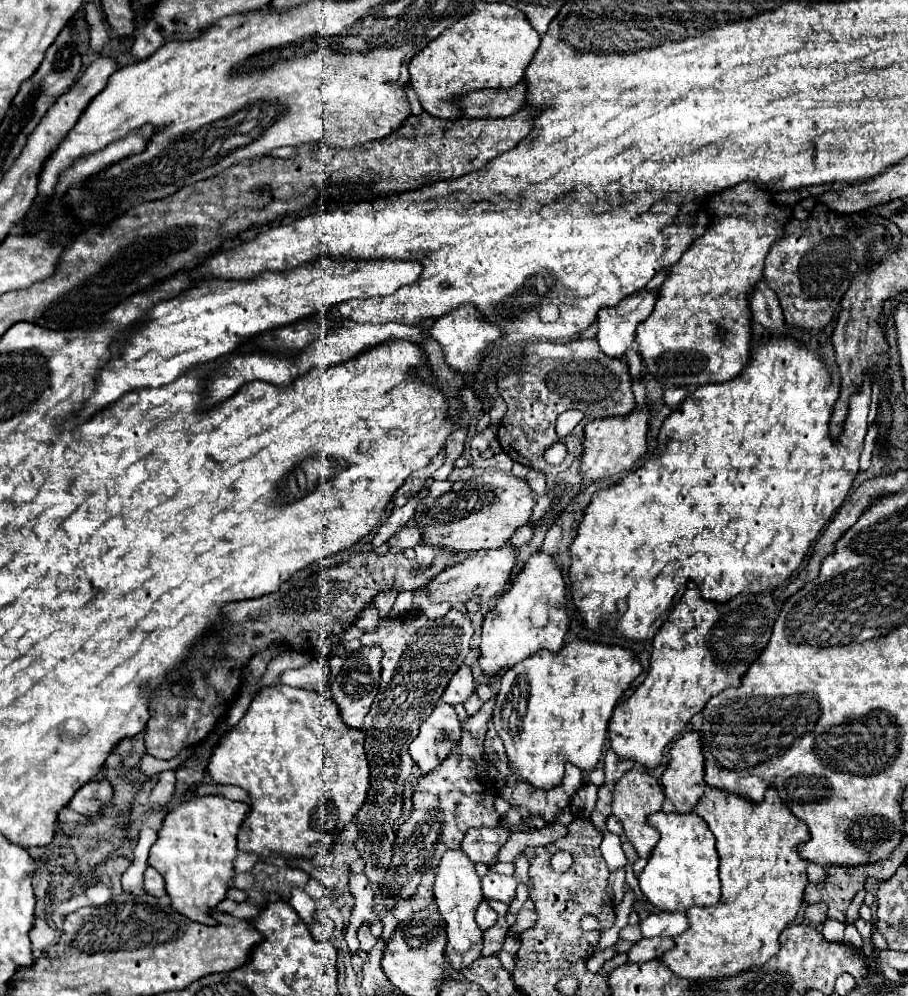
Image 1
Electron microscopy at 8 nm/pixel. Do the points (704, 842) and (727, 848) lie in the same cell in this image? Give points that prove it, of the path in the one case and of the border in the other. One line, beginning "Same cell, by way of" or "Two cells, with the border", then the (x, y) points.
Two cells, with the border (686, 912), (696, 905), (701, 905), (702, 907), (715, 905), (721, 897), (719, 855), (715, 846), (715, 837), (706, 821), (693, 812)

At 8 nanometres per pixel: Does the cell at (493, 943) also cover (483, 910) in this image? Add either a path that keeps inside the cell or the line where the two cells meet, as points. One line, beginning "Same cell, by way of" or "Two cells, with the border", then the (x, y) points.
Two cells, with the border (483, 932), (493, 928), (493, 926), (497, 923), (499, 916)

